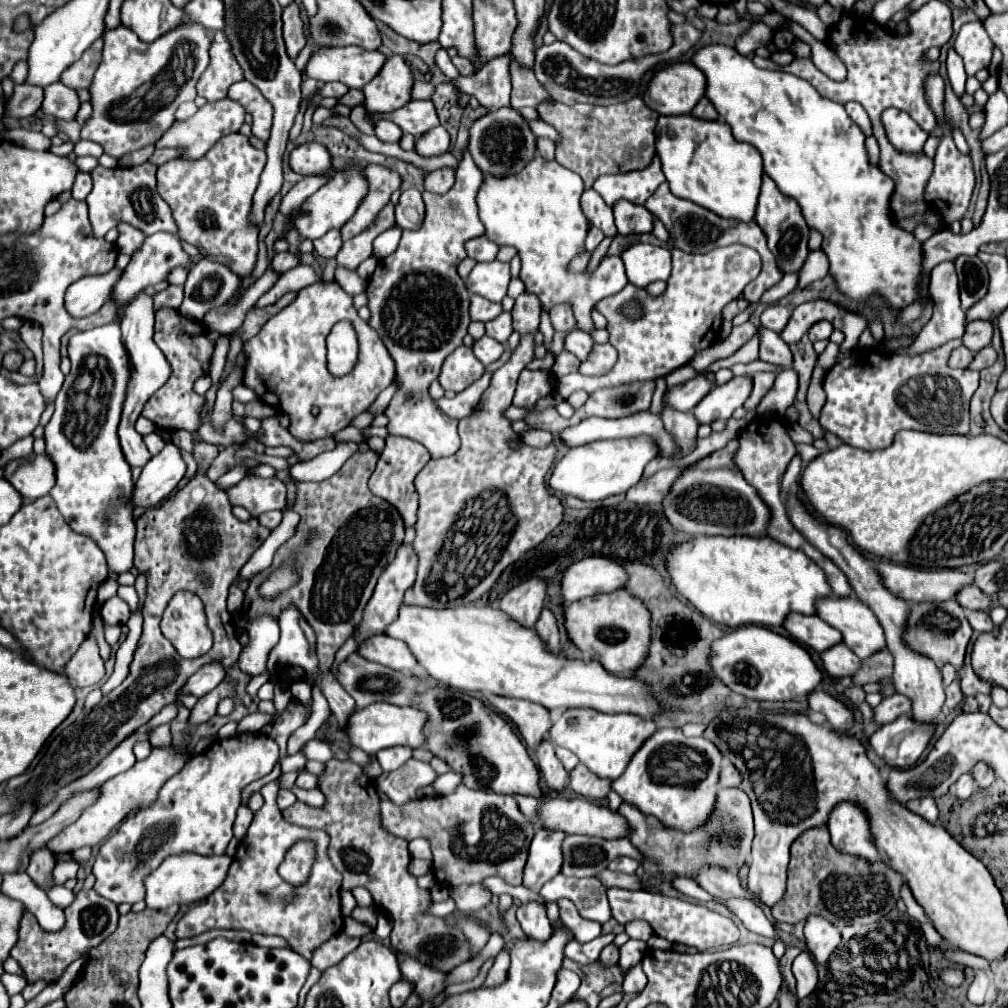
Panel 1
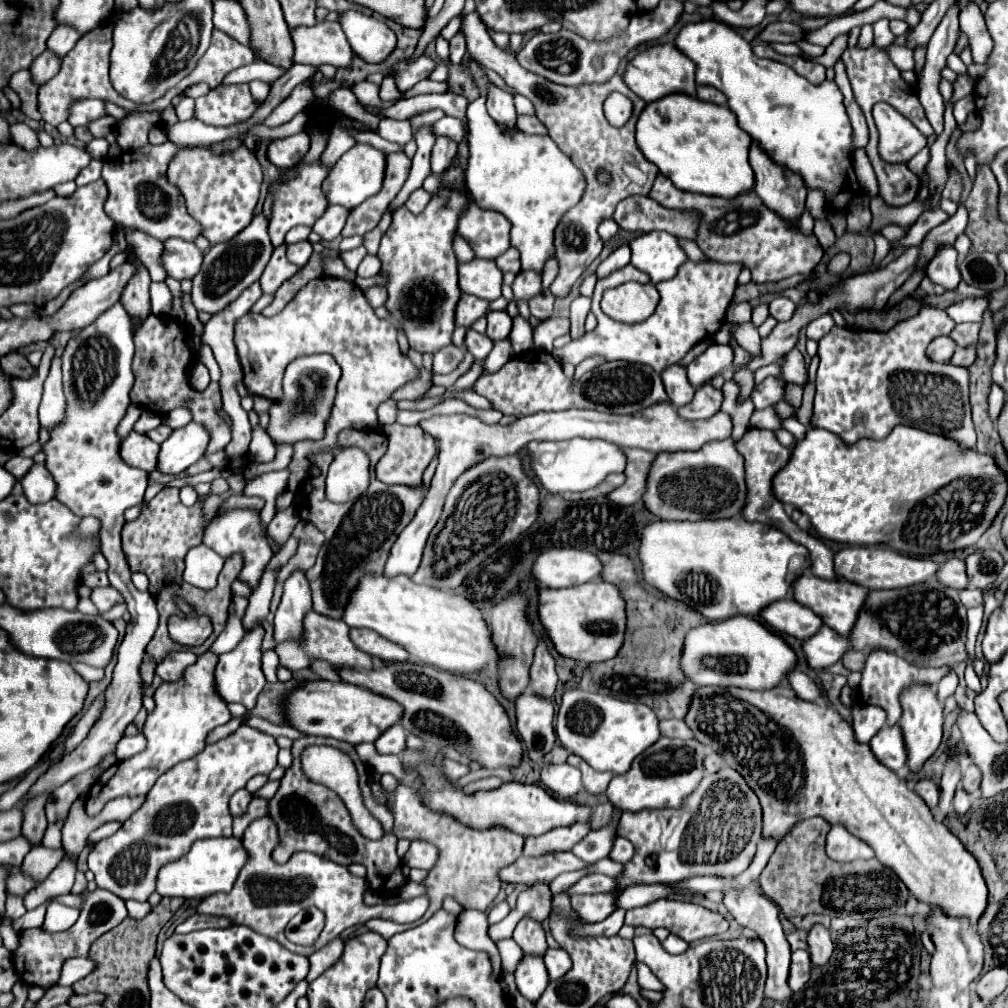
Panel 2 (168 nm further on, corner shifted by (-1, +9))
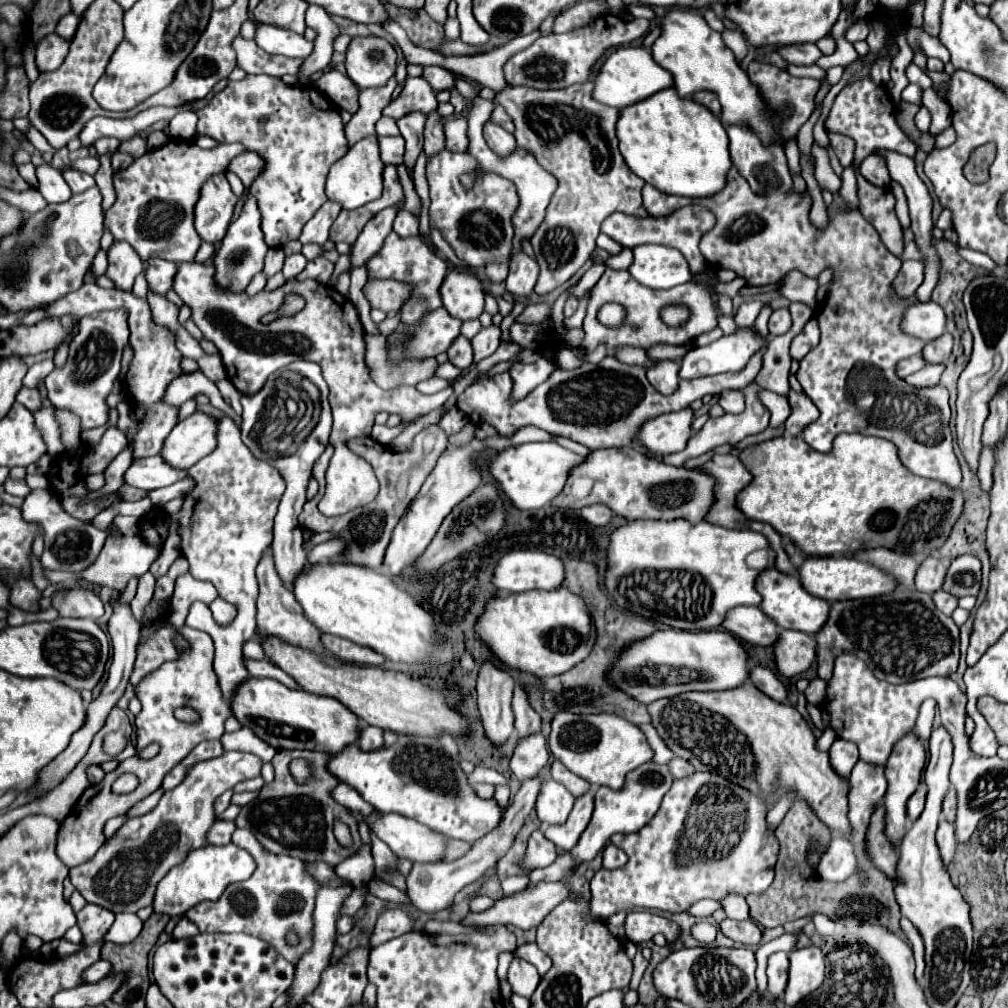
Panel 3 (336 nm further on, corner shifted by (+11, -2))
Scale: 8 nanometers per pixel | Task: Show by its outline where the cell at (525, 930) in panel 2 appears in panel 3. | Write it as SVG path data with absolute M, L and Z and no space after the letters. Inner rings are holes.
M514 957L512 965L510 965L510 971L508 971L508 983L512 987L512 993L530 999L538 981L540 981L540 975L538 975L536 967L532 967L530 963Z

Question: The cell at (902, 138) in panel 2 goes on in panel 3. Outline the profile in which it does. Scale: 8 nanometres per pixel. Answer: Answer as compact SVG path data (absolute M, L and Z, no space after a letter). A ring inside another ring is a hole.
M874 153L868 155L862 163L860 163L860 175L874 183L876 187L888 187L890 185L890 175L888 175L888 169L886 169L886 163L882 157L876 157Z

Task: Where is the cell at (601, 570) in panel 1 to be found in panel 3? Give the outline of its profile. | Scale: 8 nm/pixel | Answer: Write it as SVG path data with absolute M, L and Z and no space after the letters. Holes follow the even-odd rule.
M508 551L492 573L492 585L500 591L524 593L532 589L552 591L562 587L564 565L544 551Z

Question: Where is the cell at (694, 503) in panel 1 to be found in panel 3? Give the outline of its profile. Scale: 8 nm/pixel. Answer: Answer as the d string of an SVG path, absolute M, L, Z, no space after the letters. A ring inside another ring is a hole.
M632 447L596 449L584 457L584 465L576 467L568 477L568 483L552 505L562 509L582 509L586 505L606 505L616 515L632 519L678 519L684 517L698 523L714 503L714 481L696 469L684 469L666 465L662 461L648 459ZM588 481L592 483L588 491ZM580 487L580 491L576 491Z

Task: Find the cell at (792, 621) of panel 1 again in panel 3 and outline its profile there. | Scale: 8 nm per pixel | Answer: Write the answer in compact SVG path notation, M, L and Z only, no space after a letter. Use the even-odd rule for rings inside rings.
M736 607L728 611L722 627L732 633L736 639L750 645L774 645L778 639L778 625L768 619L758 607Z

